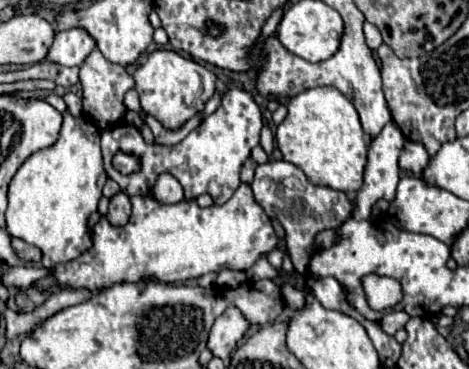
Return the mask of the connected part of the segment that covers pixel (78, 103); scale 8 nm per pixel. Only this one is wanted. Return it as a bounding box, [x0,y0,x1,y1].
[64,93,82,117]

